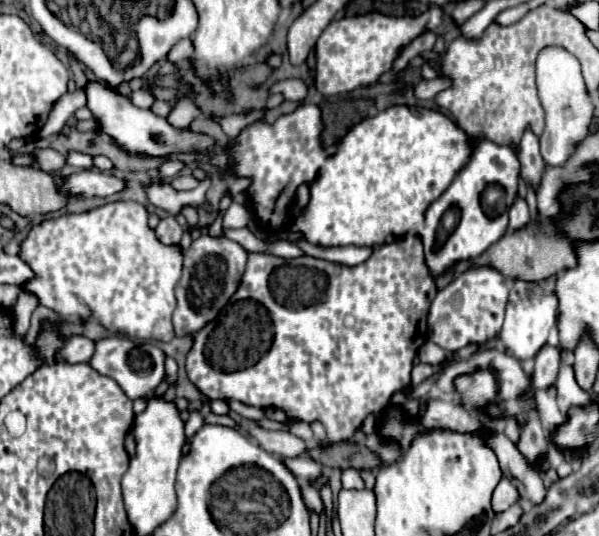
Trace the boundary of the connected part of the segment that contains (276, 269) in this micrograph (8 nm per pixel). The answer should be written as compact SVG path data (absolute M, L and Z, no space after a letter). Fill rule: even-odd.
M407 235L403 239L383 243L367 261L353 267L309 255L281 259L251 253L241 285L232 296L227 311L193 335L193 347L187 355L187 375L209 399L235 399L261 409L275 407L285 411L287 417L305 423L319 419L325 425L329 443L353 439L369 413L379 413L397 391L411 385L409 373L413 357L427 339L427 311L435 295L437 285L425 263L421 235ZM205 343L219 347L217 351L225 361L235 355L243 357L245 369L249 367L249 371L235 371L229 375L213 371L213 363L209 363L209 355L205 355Z

